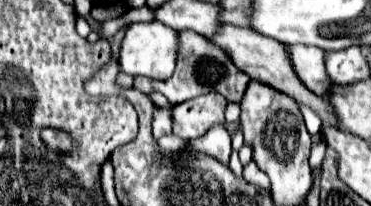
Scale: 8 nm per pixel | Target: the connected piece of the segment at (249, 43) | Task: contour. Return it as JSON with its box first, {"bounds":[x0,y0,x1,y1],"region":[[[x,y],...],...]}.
{"bounds":[209,23,335,127],"region":[[[223,23],[219,25],[219,29],[215,31],[213,37],[209,37],[211,43],[215,43],[217,47],[221,47],[233,61],[233,65],[241,71],[245,71],[253,81],[261,81],[261,83],[267,83],[271,85],[273,89],[277,91],[283,91],[287,93],[289,97],[309,105],[323,121],[323,127],[331,127],[335,123],[335,115],[333,115],[333,109],[329,107],[329,103],[325,103],[321,97],[313,95],[309,89],[301,87],[301,81],[297,79],[297,75],[293,73],[291,65],[289,65],[289,59],[287,59],[287,53],[285,53],[285,45],[279,43],[277,39],[273,37],[267,37],[267,35],[261,35],[249,27],[237,27],[237,25],[229,25],[229,23]]]}

